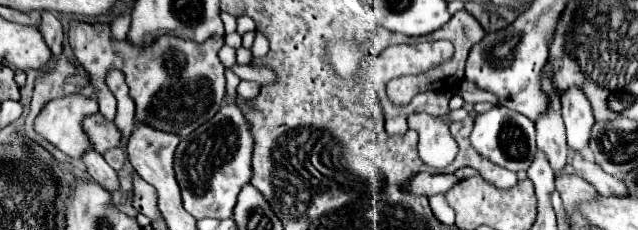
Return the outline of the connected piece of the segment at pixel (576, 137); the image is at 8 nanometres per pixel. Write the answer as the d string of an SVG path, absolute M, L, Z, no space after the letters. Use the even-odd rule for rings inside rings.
M577 88L567 90L561 96L561 116L567 130L567 146L573 150L583 150L589 146L591 128L595 124L592 108L585 94Z

